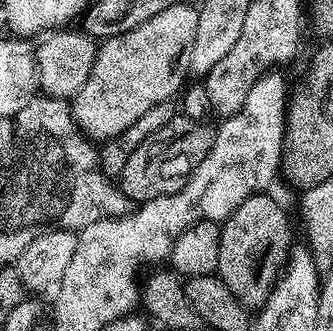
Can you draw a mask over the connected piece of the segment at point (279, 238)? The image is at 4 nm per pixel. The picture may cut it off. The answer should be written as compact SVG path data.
M270 193L249 195L221 224L217 276L247 309L261 308L289 257L290 219Z

